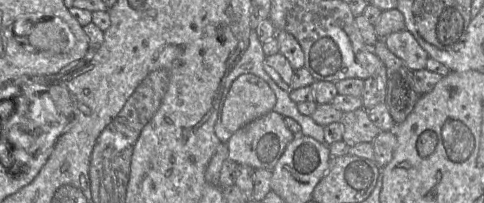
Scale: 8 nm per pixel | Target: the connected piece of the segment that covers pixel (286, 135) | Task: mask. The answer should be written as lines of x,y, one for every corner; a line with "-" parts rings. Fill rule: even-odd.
271,111
234,132
227,142
228,158
239,166
250,166
254,169
271,171
286,146
295,136
286,127
283,118
279,113

